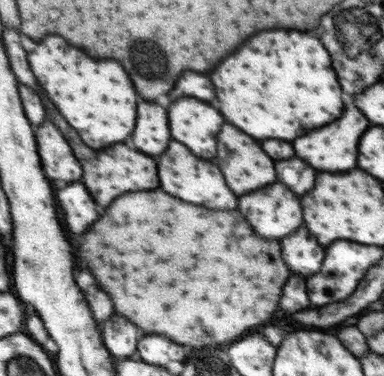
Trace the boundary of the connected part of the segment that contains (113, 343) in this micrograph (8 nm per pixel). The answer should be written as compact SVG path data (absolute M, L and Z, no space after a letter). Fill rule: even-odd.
M116 315L112 321L104 323L102 337L106 337L106 346L114 357L134 357L138 355L136 345L138 345L138 327L130 323L126 317Z

